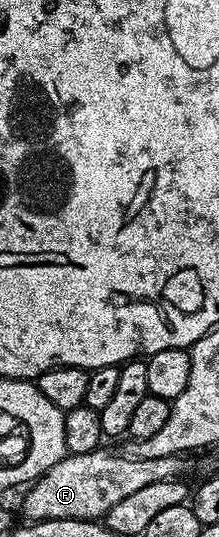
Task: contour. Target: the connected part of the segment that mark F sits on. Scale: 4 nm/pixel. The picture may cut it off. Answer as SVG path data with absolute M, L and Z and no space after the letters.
M102 447L86 453L69 453L55 467L38 477L24 490L25 498L21 509L29 521L46 521L47 519L83 519L96 521L103 519L115 503L127 499L134 491L147 487L147 483L172 481L182 476L186 458L164 457L163 459L139 459L126 457L120 452L108 453Z

